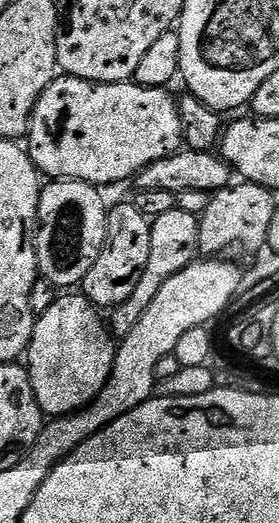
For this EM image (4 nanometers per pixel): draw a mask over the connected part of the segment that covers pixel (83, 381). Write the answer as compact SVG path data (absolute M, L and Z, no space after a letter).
M62 294L55 299L50 309L35 319L34 333L24 360L30 370L32 390L36 390L36 402L40 402L42 411L47 417L71 416L73 412L87 408L106 388L118 349L107 321L103 317L101 320L98 316L101 316L99 309L95 308L85 296Z

